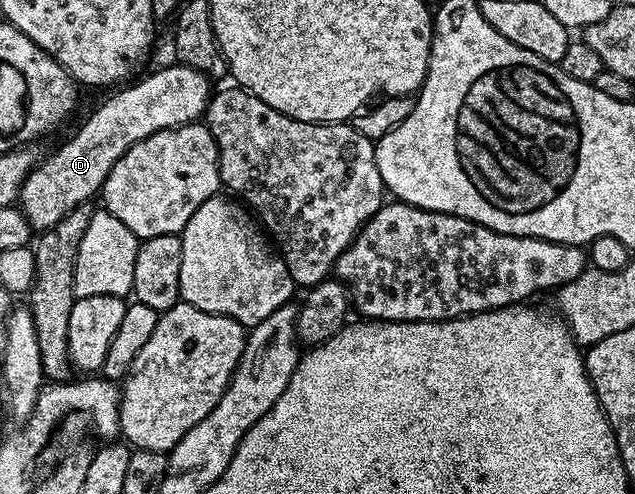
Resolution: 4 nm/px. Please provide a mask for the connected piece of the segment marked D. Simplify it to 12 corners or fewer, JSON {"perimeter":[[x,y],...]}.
{"perimeter":[[172,63],[116,88],[19,192],[32,230],[102,190],[141,139],[198,122],[213,82]]}

